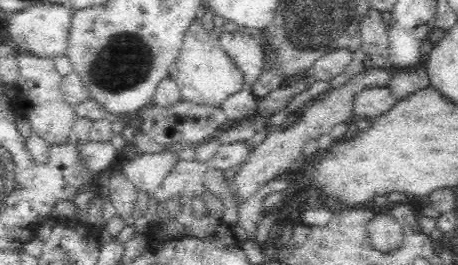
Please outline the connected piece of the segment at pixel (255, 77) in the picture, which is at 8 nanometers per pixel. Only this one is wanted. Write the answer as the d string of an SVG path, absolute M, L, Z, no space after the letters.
M227 31L221 34L218 41L241 75L241 90L253 93L263 73L260 45L245 33Z

